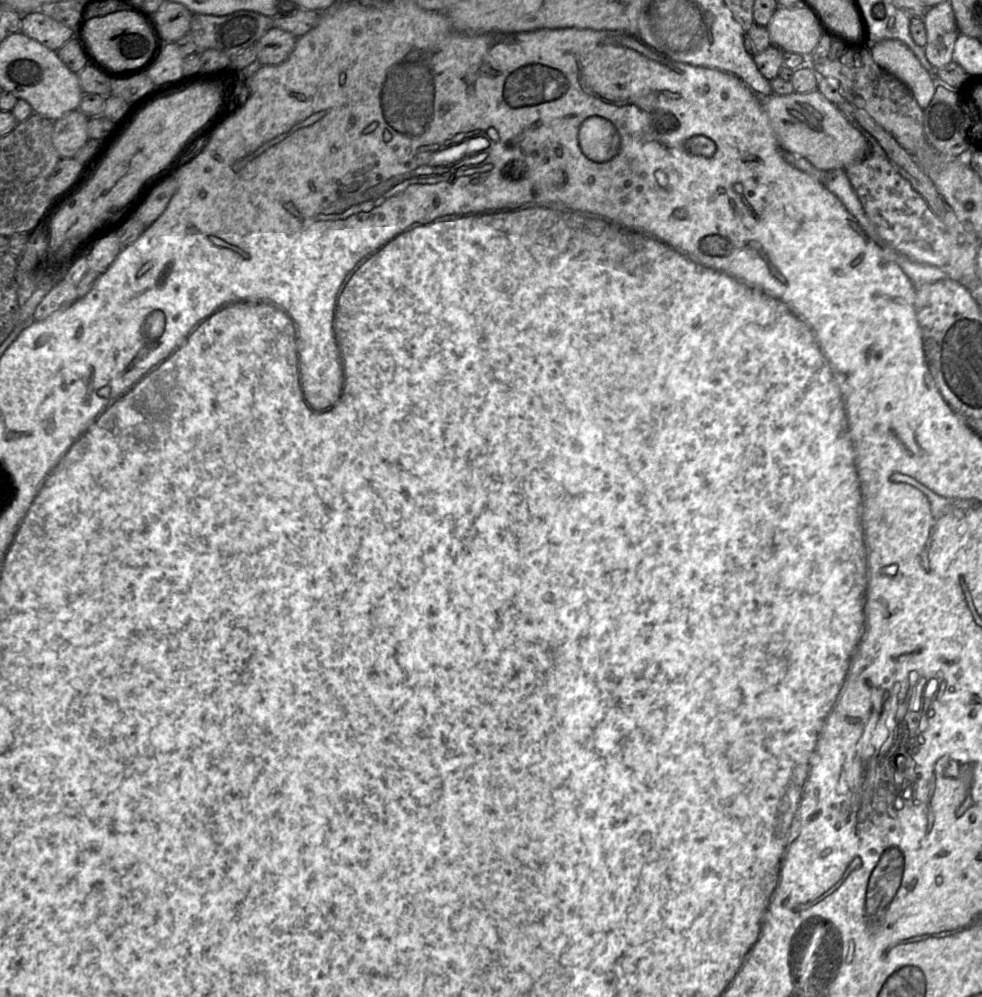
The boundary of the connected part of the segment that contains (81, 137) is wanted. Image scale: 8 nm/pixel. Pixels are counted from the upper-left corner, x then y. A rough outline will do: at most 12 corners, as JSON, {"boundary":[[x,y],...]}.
{"boundary":[[79,109],[54,121],[52,142],[73,158],[89,139],[89,117]]}

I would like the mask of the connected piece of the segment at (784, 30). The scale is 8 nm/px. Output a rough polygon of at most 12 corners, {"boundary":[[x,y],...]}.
{"boundary":[[778,7],[772,46],[809,57],[821,33],[804,8]]}

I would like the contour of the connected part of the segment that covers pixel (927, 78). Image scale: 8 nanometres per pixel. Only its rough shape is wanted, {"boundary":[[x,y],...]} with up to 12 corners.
{"boundary":[[900,40],[872,44],[873,61],[902,81],[924,110],[937,79]]}

